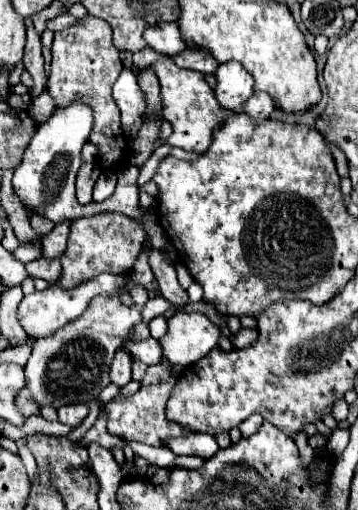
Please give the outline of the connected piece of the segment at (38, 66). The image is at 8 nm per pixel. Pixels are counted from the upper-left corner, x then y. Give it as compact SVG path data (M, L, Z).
M24 19L26 23L26 33L28 33L28 41L26 41L26 49L24 49L24 67L28 69L28 73L34 79L34 87L32 87L32 97L36 99L44 89L46 89L46 71L44 71L44 59L42 59L42 43L40 37L34 31L32 19Z

